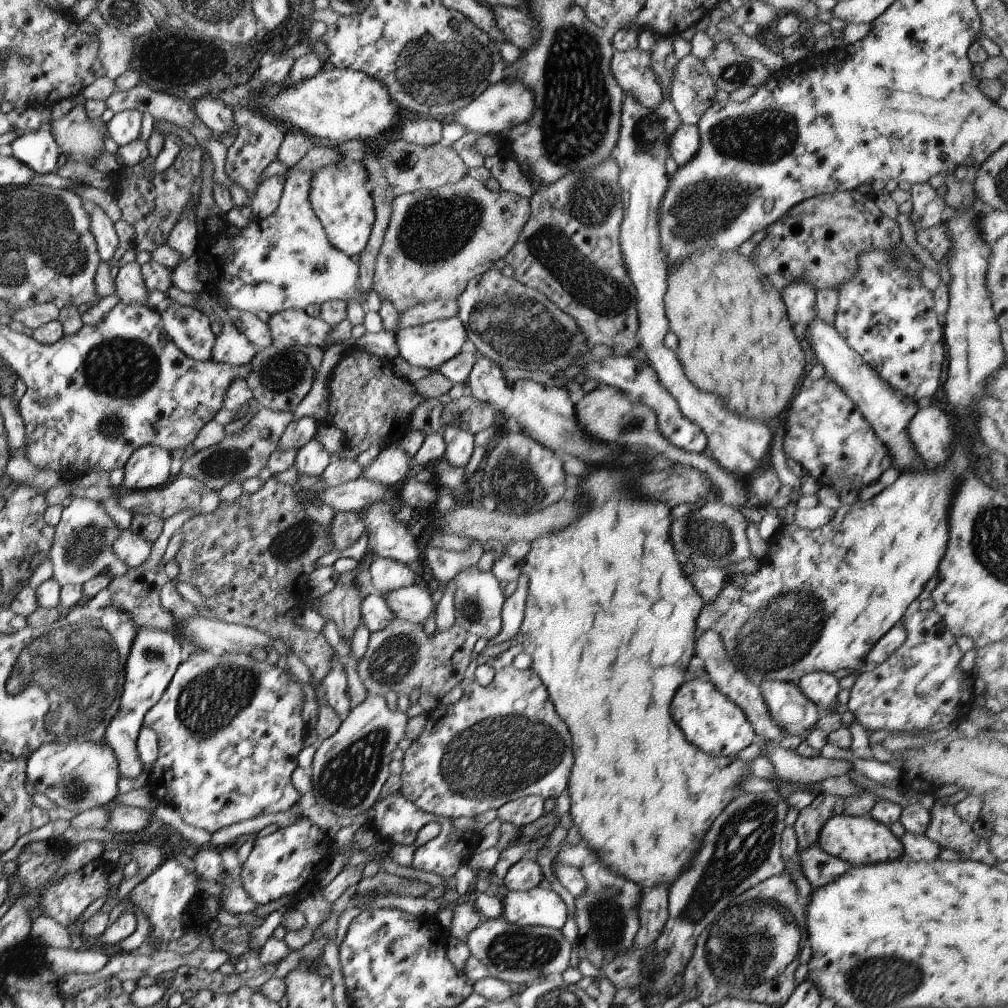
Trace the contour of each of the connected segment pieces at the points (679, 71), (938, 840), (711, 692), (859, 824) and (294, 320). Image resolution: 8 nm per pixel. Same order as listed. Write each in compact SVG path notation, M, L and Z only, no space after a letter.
M689 54L673 66L667 98L682 124L696 125L703 112L716 102L715 92L701 60Z
M935 800L929 812L931 821L925 833L928 840L934 841L939 849L958 853L963 859L995 866L998 861L989 851L986 839L973 834L971 825L957 817L953 805L942 806Z
M703 676L691 677L691 680L685 682L675 692L671 700L671 718L681 728L685 740L705 755L735 757L743 748L749 747L756 738L743 712Z
M838 815L829 818L820 829L815 844L826 854L853 867L893 861L902 854L900 840L891 834L889 827L872 820L869 816Z
M286 309L269 315L266 323L273 342L284 347L316 346L325 350L330 344L330 327L300 309Z

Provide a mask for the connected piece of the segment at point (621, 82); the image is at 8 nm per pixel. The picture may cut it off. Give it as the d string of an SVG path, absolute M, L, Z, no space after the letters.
M634 50L614 51L610 70L616 84L637 100L644 108L653 109L663 100L663 90L650 70L649 52Z

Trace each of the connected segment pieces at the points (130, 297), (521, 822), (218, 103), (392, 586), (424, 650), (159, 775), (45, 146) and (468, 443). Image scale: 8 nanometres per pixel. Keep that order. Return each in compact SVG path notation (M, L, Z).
M135 261L121 264L114 279L115 298L127 305L139 305L144 304L146 292L139 264Z
M536 795L514 799L497 809L497 817L503 823L509 822L515 827L525 827L544 814L543 803L544 800Z
M209 92L199 97L191 108L209 131L221 135L236 128L232 110L218 98L211 98Z
M374 557L369 566L373 587L381 595L414 584L414 574L408 566L386 557Z
M394 618L388 626L379 631L370 632L370 636L363 652L363 656L357 660L357 675L365 687L368 695L385 695L386 692L406 694L413 688L420 688L420 692L428 691L431 695L443 697L450 689L461 684L465 670L471 660L471 652L477 637L462 630L456 623L449 629L438 632L434 631L433 637L425 635L419 624Z
M200 649L193 653L179 664L177 670L173 674L172 680L169 682L165 692L159 701L145 714L142 725L151 728L156 735L158 756L154 766L149 771L147 786L152 792L153 798L157 803L167 804L179 811L179 815L187 826L196 829L203 829L210 835L217 832L225 826L238 823L256 816L275 814L276 812L284 812L289 809L292 804L300 799L301 796L290 782L291 774L297 767L297 755L304 745L304 734L307 725L301 720L301 710L303 708L306 688L296 680L291 680L288 672L278 668L273 664L269 664L265 660L259 662L254 660L247 653L231 653L214 651L209 649Z
M47 126L20 135L10 145L12 156L35 173L51 173L57 168L59 153Z
M454 425L440 430L444 443L443 459L453 467L465 467L473 450L474 436Z

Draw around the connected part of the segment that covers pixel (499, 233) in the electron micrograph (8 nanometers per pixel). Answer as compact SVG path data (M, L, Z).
M468 175L455 183L428 190L395 195L391 204L391 215L374 265L371 288L379 300L388 300L395 311L408 306L435 300L455 301L471 278L493 269L495 262L503 259L519 239L523 226L530 218L528 198L503 191L487 190L485 185Z

